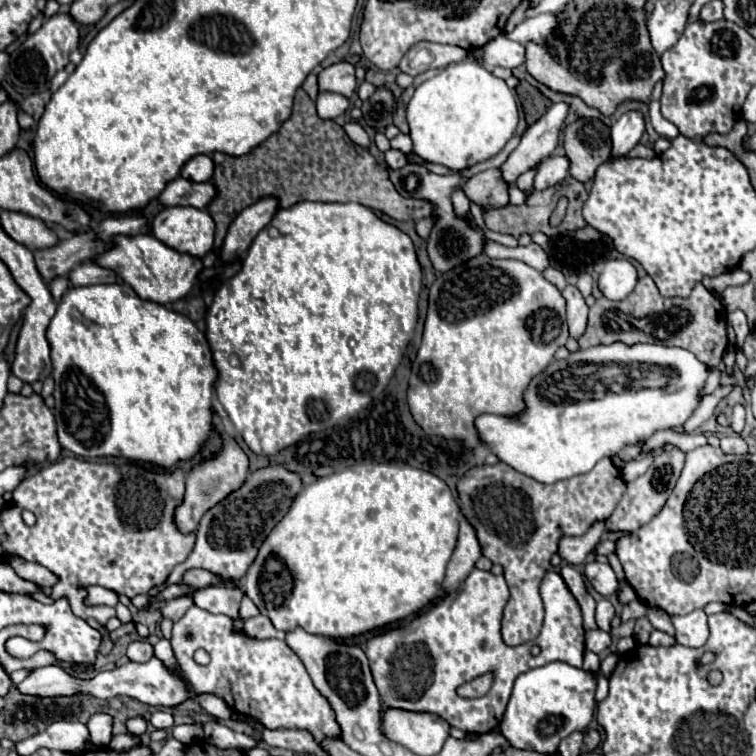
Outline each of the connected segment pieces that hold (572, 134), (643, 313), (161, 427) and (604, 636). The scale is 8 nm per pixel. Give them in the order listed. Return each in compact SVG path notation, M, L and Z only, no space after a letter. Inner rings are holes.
M577 119L575 123L565 127L563 147L565 157L571 163L571 177L585 183L611 155L609 127L599 119Z
M647 275L637 281L633 293L623 301L609 301L605 297L597 299L589 311L589 323L585 335L579 339L579 347L587 349L605 343L665 343L675 347L685 347L693 351L707 367L717 367L723 361L727 347L725 333L725 307L719 303L719 295L707 291L701 283L691 291L689 299L681 297L661 297L653 279ZM721 305L721 307L719 307Z
M113 283L113 285L89 285L89 287L69 287L67 293L63 295L63 301L57 305L57 313L51 319L51 325L47 329L47 339L51 345L51 361L53 361L53 377L55 377L55 419L57 419L57 435L59 443L83 457L83 459L93 459L93 457L125 457L129 461L143 461L143 463L153 463L163 469L175 467L179 461L189 461L193 459L201 447L207 443L211 433L215 431L213 425L213 389L219 377L219 371L213 363L213 353L209 347L207 337L195 327L195 323L175 311L165 309L159 303L143 301L137 297L137 293L125 285L125 283Z
M589 629L585 632L585 648L587 650L601 653L601 651L607 649L609 645L611 645L609 633L605 633L605 631L601 631L601 629Z

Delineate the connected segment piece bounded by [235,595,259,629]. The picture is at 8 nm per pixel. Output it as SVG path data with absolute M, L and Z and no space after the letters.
M245 595L243 597L243 601L241 601L241 609L239 609L239 617L235 619L235 629L243 629L243 623L247 621L247 619L251 619L251 617L255 617L259 611L257 611L257 607L255 607L255 603Z

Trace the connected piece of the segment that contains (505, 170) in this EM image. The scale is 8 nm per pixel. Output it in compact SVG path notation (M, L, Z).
M557 103L523 133L521 143L515 147L515 151L511 151L511 155L499 167L501 179L507 183L507 187L513 187L521 173L537 167L543 159L551 155L551 151L557 147L559 131L565 117L567 117L567 105Z

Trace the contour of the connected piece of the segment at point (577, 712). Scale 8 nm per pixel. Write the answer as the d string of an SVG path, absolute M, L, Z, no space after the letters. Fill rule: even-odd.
M549 663L543 667L531 669L527 673L521 673L517 677L507 711L505 711L499 727L501 727L503 737L517 749L553 753L553 751L557 751L561 739L565 739L573 731L585 731L593 719L593 713L595 713L595 679L593 679L593 675L585 673L583 669L569 667L567 663Z

